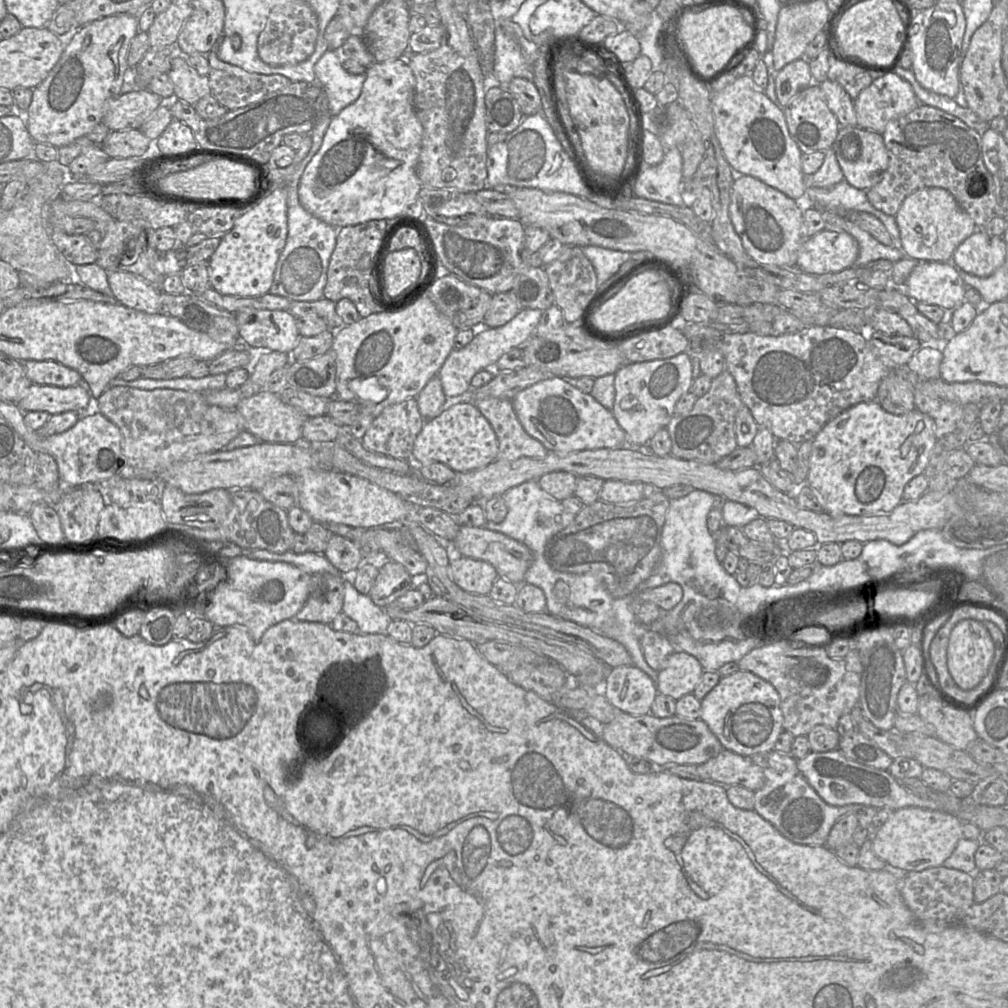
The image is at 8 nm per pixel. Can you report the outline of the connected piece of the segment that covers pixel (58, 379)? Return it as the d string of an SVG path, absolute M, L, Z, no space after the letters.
M54 360L23 361L27 377L35 384L48 384L60 387L81 384L81 374Z

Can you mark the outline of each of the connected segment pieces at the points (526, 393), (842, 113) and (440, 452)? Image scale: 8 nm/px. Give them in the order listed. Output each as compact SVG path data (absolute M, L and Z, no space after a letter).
M554 376L539 381L515 395L512 403L526 432L539 440L549 452L617 449L631 445L612 411L565 378Z
M826 79L819 83L829 109L836 116L840 127L858 127L854 100L836 82Z
M468 401L454 404L437 417L426 421L416 438L412 461L419 467L441 462L456 473L466 473L495 461L498 450L498 439L492 426L476 405Z

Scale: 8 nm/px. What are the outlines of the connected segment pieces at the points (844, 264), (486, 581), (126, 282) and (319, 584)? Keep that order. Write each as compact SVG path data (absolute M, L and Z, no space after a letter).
M824 229L803 242L795 268L811 275L837 273L851 268L858 254L859 246L853 236Z
M453 553L451 573L454 582L464 591L489 595L494 581L499 577L490 563Z
M107 271L112 296L118 303L146 313L160 313L161 290L128 271Z
M329 573L312 574L309 596L294 619L331 624L342 612L345 579L351 578Z

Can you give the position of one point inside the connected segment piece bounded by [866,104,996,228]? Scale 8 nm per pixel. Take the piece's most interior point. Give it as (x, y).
(927, 147)

